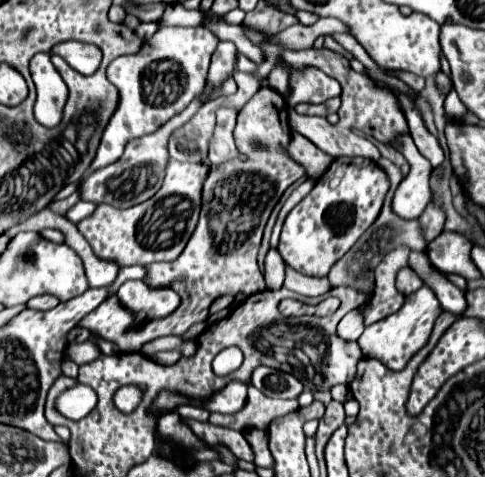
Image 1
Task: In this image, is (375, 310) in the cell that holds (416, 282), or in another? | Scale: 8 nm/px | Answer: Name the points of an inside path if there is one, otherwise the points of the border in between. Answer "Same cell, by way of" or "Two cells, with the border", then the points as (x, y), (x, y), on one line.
Two cells, with the border (405, 296), (402, 293), (400, 293), (400, 291), (398, 291), (396, 287), (396, 277), (398, 275), (398, 271), (401, 271), (404, 267), (409, 266)

